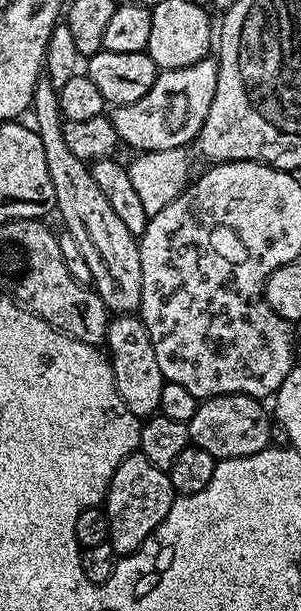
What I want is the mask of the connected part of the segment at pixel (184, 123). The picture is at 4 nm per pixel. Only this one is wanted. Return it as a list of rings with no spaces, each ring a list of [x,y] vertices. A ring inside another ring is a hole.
[[[205,58],[194,66],[185,68],[170,68],[161,71],[157,75],[154,86],[145,96],[138,98],[138,102],[118,104],[111,109],[110,119],[114,130],[120,135],[125,145],[137,148],[137,153],[161,152],[162,150],[174,150],[191,145],[199,137],[202,126],[206,122],[206,114],[210,114],[210,102],[214,102],[214,94],[218,86],[219,63],[215,59]]]

